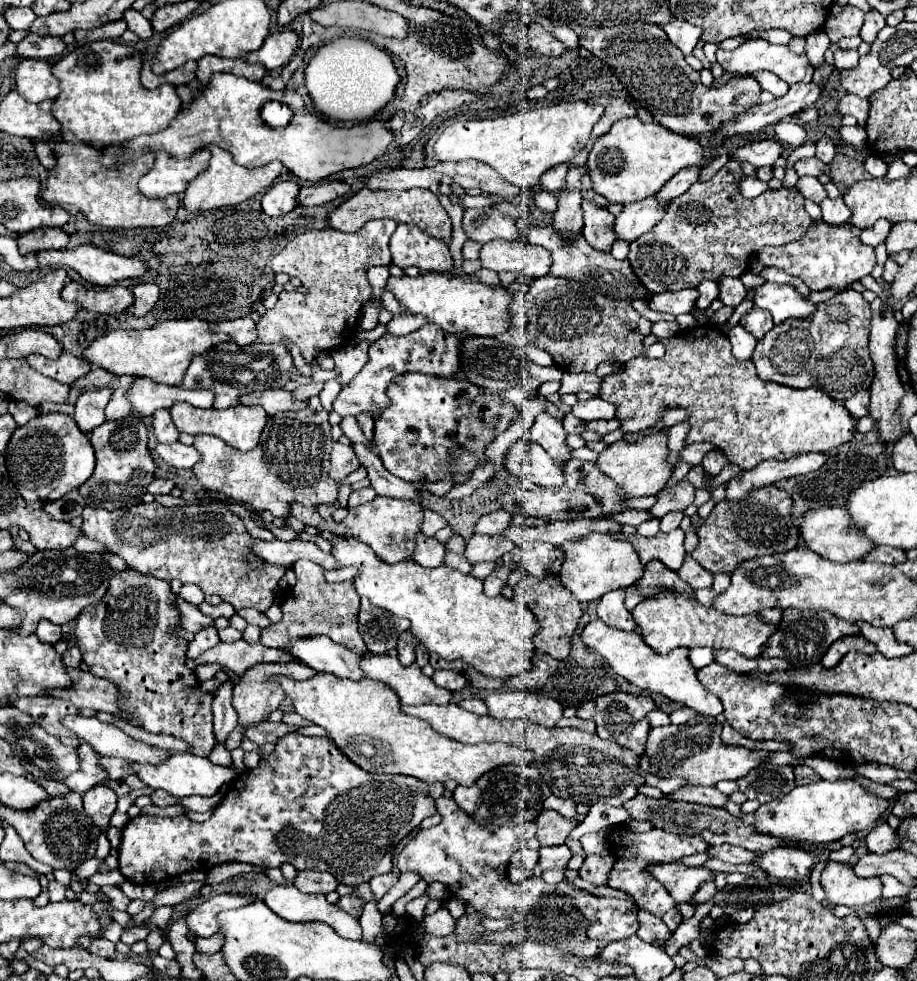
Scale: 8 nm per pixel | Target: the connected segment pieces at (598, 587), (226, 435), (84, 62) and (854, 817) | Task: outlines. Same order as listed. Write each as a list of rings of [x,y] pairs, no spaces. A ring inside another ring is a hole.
[[[592,533],[578,541],[566,541],[562,545],[562,553],[564,563],[560,567],[560,581],[564,583],[564,587],[572,591],[572,595],[580,603],[596,601],[604,593],[632,585],[636,579],[642,577],[642,563],[634,547],[628,541],[612,539],[610,535],[604,533]]]
[[[176,403],[170,407],[170,415],[178,431],[186,431],[190,435],[198,435],[198,433],[216,435],[238,451],[250,451],[252,447],[256,447],[258,437],[268,421],[268,415],[262,411],[262,407],[246,407],[246,405],[236,405],[230,409],[218,411],[218,409],[196,409],[188,403]]]
[[[94,41],[76,47],[72,53],[68,53],[58,63],[54,63],[52,73],[60,79],[62,93],[52,107],[52,115],[62,125],[62,131],[72,133],[76,141],[88,145],[114,145],[114,143],[132,141],[138,135],[152,135],[164,131],[178,115],[182,101],[174,85],[170,83],[164,83],[152,91],[144,89],[140,83],[140,65],[142,65],[140,59],[142,55],[130,45],[122,45],[116,41]]]
[[[822,781],[812,785],[794,787],[792,793],[772,803],[760,805],[754,813],[754,829],[764,835],[772,835],[782,841],[794,841],[800,845],[828,845],[842,839],[848,833],[872,829],[882,813],[888,809],[888,801],[870,795],[854,781]]]

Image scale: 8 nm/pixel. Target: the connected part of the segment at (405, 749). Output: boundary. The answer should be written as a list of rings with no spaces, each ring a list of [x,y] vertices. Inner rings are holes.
[[[318,673],[316,677],[308,681],[294,681],[288,677],[272,677],[272,685],[280,685],[284,689],[284,697],[292,699],[292,711],[302,715],[304,719],[320,725],[326,729],[326,737],[360,769],[368,773],[398,773],[398,775],[410,775],[424,783],[444,783],[448,779],[454,779],[460,785],[472,785],[480,775],[494,769],[496,765],[530,765],[532,763],[532,751],[508,747],[504,743],[476,743],[476,745],[464,745],[452,739],[446,739],[432,731],[432,727],[416,717],[408,717],[400,711],[400,703],[396,699],[394,691],[388,691],[382,683],[368,683],[368,679],[362,681],[350,681],[340,679],[332,673]]]

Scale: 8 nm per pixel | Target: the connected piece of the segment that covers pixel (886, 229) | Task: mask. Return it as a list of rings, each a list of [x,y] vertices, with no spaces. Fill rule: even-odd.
[[[880,219],[880,221],[878,221],[874,227],[864,229],[864,231],[860,233],[860,241],[862,241],[864,245],[878,247],[880,243],[884,243],[886,235],[890,233],[890,229],[892,229],[892,223],[888,223],[886,219]]]

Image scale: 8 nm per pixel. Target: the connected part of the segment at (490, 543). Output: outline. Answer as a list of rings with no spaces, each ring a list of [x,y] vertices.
[[[472,535],[472,539],[466,543],[466,559],[472,565],[482,563],[482,561],[496,561],[504,553],[508,553],[512,547],[514,547],[514,543],[508,543],[506,539]]]

